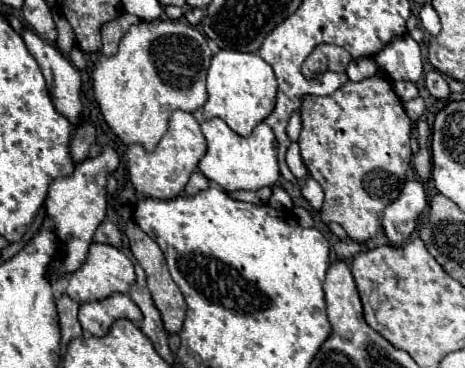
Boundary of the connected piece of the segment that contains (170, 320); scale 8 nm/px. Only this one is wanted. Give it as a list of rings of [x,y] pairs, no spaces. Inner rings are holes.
[[[130,222],[126,226],[126,234],[130,238],[130,250],[134,254],[134,258],[144,266],[146,270],[146,280],[148,280],[148,290],[152,294],[152,300],[162,316],[162,322],[164,322],[164,328],[168,334],[178,334],[182,330],[182,324],[184,324],[184,316],[186,316],[186,302],[184,302],[184,296],[180,292],[180,288],[176,286],[176,282],[172,280],[170,272],[168,272],[168,266],[164,262],[164,256],[162,256],[162,250],[160,246],[148,236],[144,234],[134,222]]]

